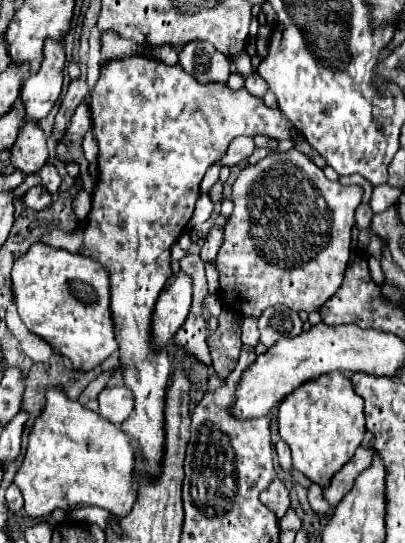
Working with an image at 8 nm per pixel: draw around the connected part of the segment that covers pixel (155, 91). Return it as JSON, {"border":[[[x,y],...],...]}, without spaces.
{"border":[[[144,56],[114,58],[102,64],[100,78],[92,90],[90,114],[92,132],[100,150],[100,178],[92,196],[92,212],[88,214],[88,224],[84,230],[82,254],[100,262],[110,276],[110,310],[118,340],[120,370],[124,374],[124,384],[134,392],[136,400],[134,412],[122,424],[122,430],[140,442],[142,454],[146,460],[150,460],[150,472],[158,472],[154,464],[158,464],[164,444],[162,416],[164,392],[170,378],[170,360],[168,352],[154,344],[152,314],[166,280],[172,276],[170,248],[192,218],[194,204],[200,196],[200,182],[206,170],[226,154],[228,144],[236,136],[254,138],[264,134],[278,140],[290,140],[294,126],[278,108],[268,108],[260,98],[250,96],[244,88],[230,90],[226,84],[218,82],[202,84],[184,72],[180,64],[168,66],[160,60]]]}

